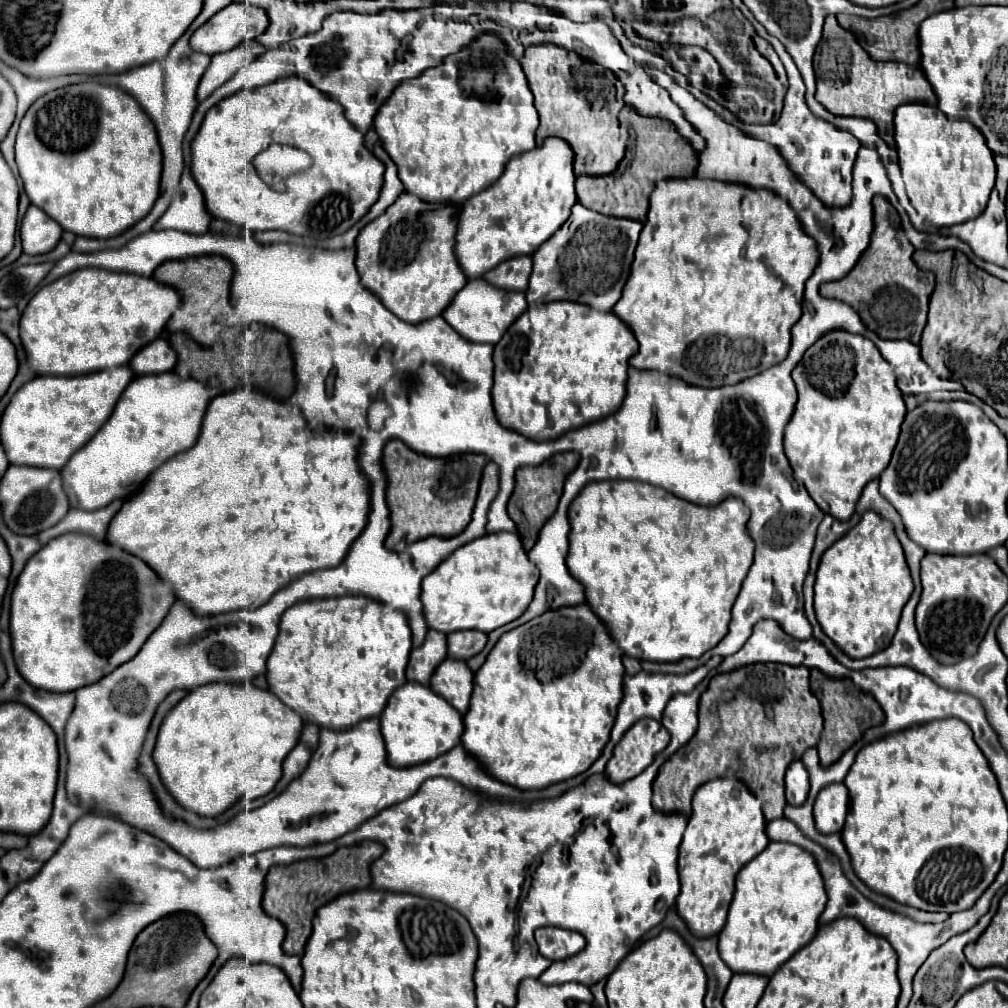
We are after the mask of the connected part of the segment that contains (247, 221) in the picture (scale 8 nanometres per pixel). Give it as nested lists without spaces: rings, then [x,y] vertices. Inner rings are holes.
[[[286,77],[264,87],[244,89],[222,99],[206,113],[202,127],[190,147],[192,177],[204,193],[206,211],[216,219],[242,225],[252,233],[286,231],[298,237],[312,237],[320,241],[342,235],[368,213],[382,187],[384,165],[364,147],[364,135],[346,121],[344,111],[340,105],[336,105],[336,101],[328,99],[324,93],[298,77]],[[272,143],[284,143],[302,149],[312,157],[312,165],[306,171],[292,175],[286,181],[286,191],[282,193],[264,183],[254,167],[256,155],[266,151]]]

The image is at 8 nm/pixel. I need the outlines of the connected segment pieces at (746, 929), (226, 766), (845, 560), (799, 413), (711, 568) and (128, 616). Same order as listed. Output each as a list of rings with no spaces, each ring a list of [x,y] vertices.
[[[770,843],[758,857],[746,863],[736,875],[736,891],[728,907],[726,925],[718,935],[720,959],[732,973],[752,973],[772,977],[796,951],[810,943],[818,929],[818,917],[826,905],[826,891],[814,857],[790,843]]]
[[[214,683],[190,691],[162,721],[152,759],[168,793],[186,811],[200,817],[222,815],[240,797],[262,797],[274,789],[282,775],[282,761],[296,745],[302,719],[284,703],[276,701],[270,691],[256,689],[250,683],[230,685]]]
[[[866,511],[856,527],[824,551],[814,583],[814,611],[822,631],[850,657],[864,659],[886,649],[914,585],[892,523]]]
[[[830,331],[820,337],[794,367],[792,379],[798,389],[798,403],[784,429],[784,453],[794,477],[806,485],[814,503],[826,515],[832,515],[838,521],[848,521],[866,483],[876,479],[890,463],[906,415],[902,393],[874,343],[862,335],[850,335],[844,331]]]
[[[594,481],[588,483],[580,495],[570,503],[568,509],[568,521],[570,521],[570,549],[566,557],[566,567],[570,575],[584,587],[586,595],[586,605],[592,609],[592,613],[604,623],[608,629],[610,637],[618,643],[624,655],[640,659],[640,661],[654,661],[654,663],[678,663],[682,659],[696,659],[702,657],[706,651],[710,651],[714,645],[720,643],[720,639],[728,633],[728,623],[730,623],[730,609],[734,605],[734,599],[740,591],[742,581],[748,575],[748,569],[752,565],[752,553],[754,553],[754,543],[746,531],[746,521],[750,517],[748,507],[736,499],[728,497],[716,507],[702,507],[696,503],[690,503],[686,499],[680,499],[660,487],[642,483],[642,481]]]
[[[60,535],[56,539],[52,539],[50,543],[46,543],[36,555],[32,555],[24,567],[24,571],[20,573],[20,581],[16,581],[14,591],[12,591],[12,603],[10,603],[10,637],[12,637],[12,649],[14,649],[14,663],[16,669],[20,669],[20,675],[36,689],[44,689],[44,691],[56,691],[56,693],[64,693],[64,691],[76,691],[80,687],[92,685],[98,679],[102,679],[104,675],[112,673],[116,667],[120,667],[122,663],[130,661],[142,647],[142,643],[148,639],[148,635],[160,625],[160,621],[166,617],[170,605],[174,603],[174,597],[170,593],[170,589],[156,577],[156,573],[144,565],[140,559],[136,559],[134,555],[112,547],[104,541],[96,541],[96,539],[88,539],[88,535]]]

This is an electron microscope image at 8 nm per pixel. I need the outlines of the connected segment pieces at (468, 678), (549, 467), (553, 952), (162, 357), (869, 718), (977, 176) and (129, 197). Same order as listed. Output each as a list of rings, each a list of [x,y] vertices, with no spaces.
[[[448,657],[432,673],[430,689],[442,699],[446,699],[452,707],[456,707],[456,711],[466,713],[472,693],[472,679],[474,673],[468,669],[464,661],[456,661]]]
[[[558,453],[554,457],[550,457],[548,461],[544,461],[542,465],[536,467],[522,467],[516,471],[514,477],[514,491],[510,495],[508,501],[508,515],[512,517],[512,521],[516,523],[516,533],[522,541],[524,551],[530,551],[536,543],[536,535],[540,531],[540,527],[546,523],[546,519],[556,511],[558,499],[562,495],[562,485],[564,479],[570,471],[576,469],[578,463],[578,453]]]
[[[540,927],[536,929],[536,943],[540,953],[550,961],[560,961],[582,951],[586,941],[578,931],[568,931],[560,927]]]
[[[156,339],[148,343],[148,347],[142,347],[128,363],[134,375],[166,373],[172,371],[174,365],[176,365],[176,353],[172,351],[166,339]]]
[[[812,669],[810,675],[812,675],[810,691],[818,697],[822,717],[824,717],[824,729],[822,729],[822,737],[820,737],[816,749],[820,755],[820,765],[828,767],[828,765],[836,763],[842,757],[842,753],[848,747],[852,747],[854,741],[858,741],[862,737],[862,733],[866,729],[880,725],[884,721],[884,713],[878,707],[878,703],[870,695],[858,691],[858,687],[850,679],[830,679],[816,669]]]
[[[906,103],[896,109],[894,141],[906,195],[924,221],[952,227],[984,211],[994,189],[996,165],[984,137],[970,123],[950,123],[938,107]]]
[[[88,81],[50,91],[26,111],[16,137],[16,165],[30,203],[60,223],[64,231],[110,239],[136,225],[152,209],[158,199],[162,153],[152,121],[128,93]]]

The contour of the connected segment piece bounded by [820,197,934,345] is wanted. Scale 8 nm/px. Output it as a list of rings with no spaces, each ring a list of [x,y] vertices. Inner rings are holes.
[[[876,197],[874,207],[874,231],[870,235],[868,249],[860,255],[852,271],[840,279],[820,285],[820,295],[840,299],[848,303],[864,321],[864,325],[882,339],[910,339],[920,343],[922,329],[926,325],[928,299],[934,291],[934,275],[918,269],[912,263],[914,247],[900,229],[900,217],[896,209],[884,199]]]

